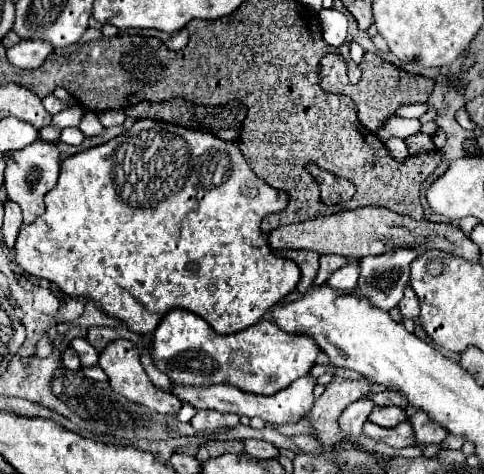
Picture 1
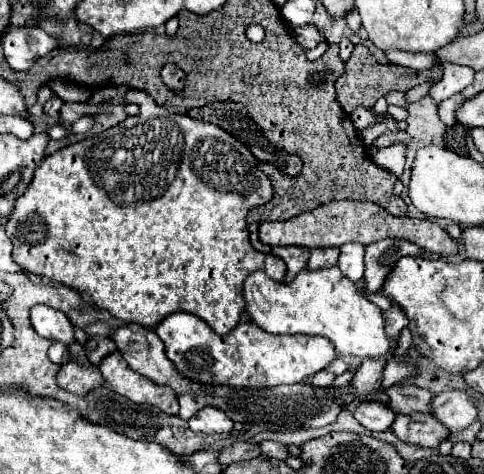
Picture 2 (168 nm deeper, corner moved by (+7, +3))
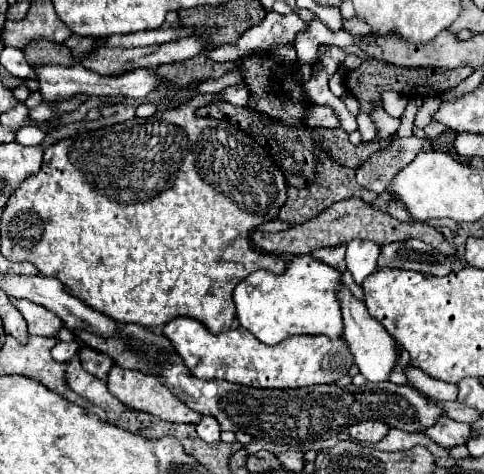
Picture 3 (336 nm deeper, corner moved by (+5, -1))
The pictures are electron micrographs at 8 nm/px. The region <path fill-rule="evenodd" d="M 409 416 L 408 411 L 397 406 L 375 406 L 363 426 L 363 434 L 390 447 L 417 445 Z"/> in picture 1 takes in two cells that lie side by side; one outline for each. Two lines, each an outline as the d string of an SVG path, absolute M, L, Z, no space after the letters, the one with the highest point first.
M375 406L368 417L373 424L384 428L392 428L407 420L410 416L408 411L397 406Z
M408 419L392 428L380 427L368 420L363 426L363 434L377 442L387 443L390 447L402 448L417 445L411 421Z

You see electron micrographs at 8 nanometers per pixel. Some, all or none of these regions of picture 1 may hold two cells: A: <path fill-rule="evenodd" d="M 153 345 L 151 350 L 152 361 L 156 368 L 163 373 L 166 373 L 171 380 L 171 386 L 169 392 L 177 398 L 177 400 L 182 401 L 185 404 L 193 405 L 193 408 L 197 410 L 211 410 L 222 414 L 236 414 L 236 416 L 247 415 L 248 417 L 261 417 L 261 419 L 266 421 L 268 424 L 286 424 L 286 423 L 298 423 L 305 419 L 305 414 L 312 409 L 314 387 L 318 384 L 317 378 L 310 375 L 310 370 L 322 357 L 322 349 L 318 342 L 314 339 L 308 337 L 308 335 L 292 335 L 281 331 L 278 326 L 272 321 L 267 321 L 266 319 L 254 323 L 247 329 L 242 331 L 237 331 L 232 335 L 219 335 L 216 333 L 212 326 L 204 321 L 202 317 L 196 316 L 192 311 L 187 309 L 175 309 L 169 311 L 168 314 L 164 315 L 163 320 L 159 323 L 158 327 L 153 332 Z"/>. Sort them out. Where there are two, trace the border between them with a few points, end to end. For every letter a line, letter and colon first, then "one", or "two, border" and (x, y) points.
A: two, border (309, 374), (268, 395), (247, 392), (231, 384), (184, 384), (171, 380)

